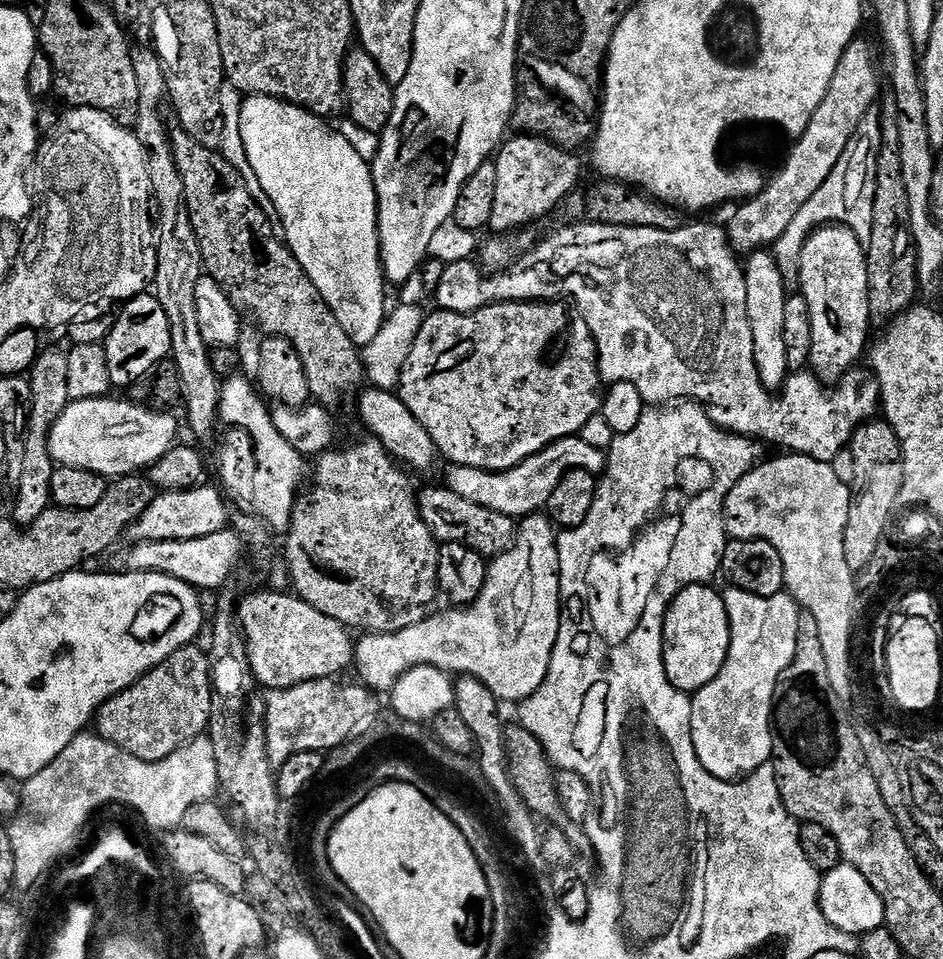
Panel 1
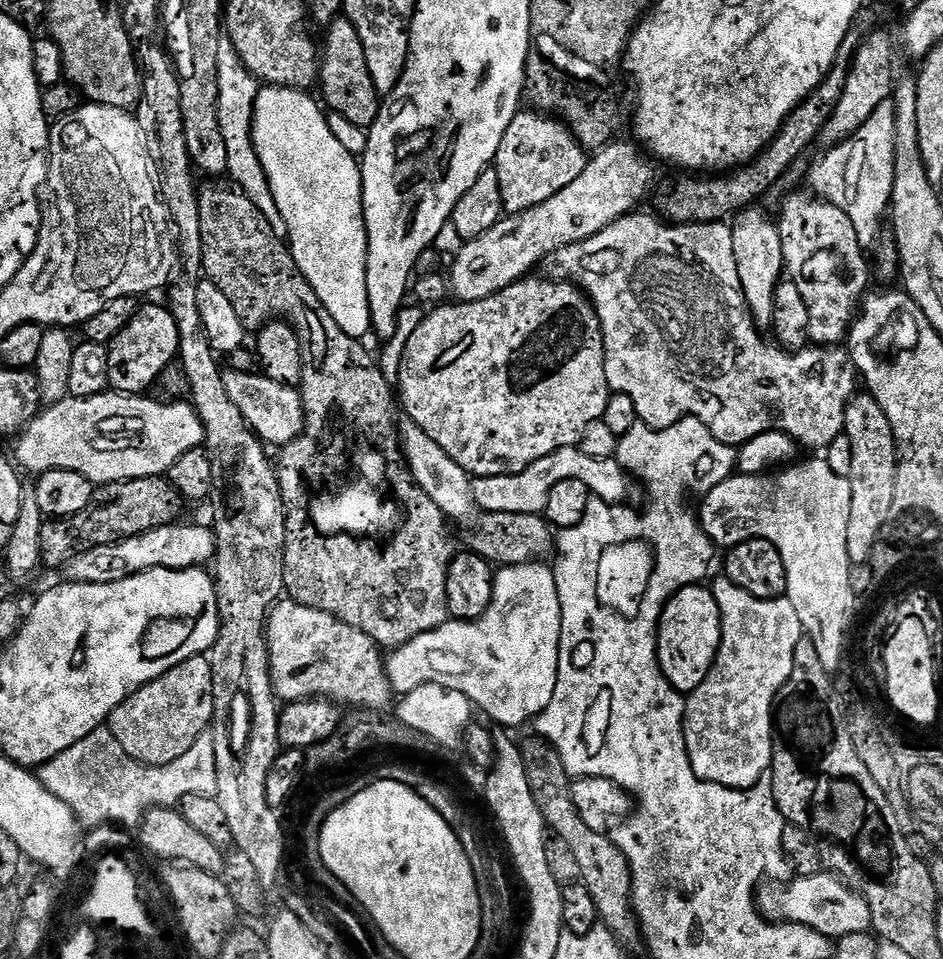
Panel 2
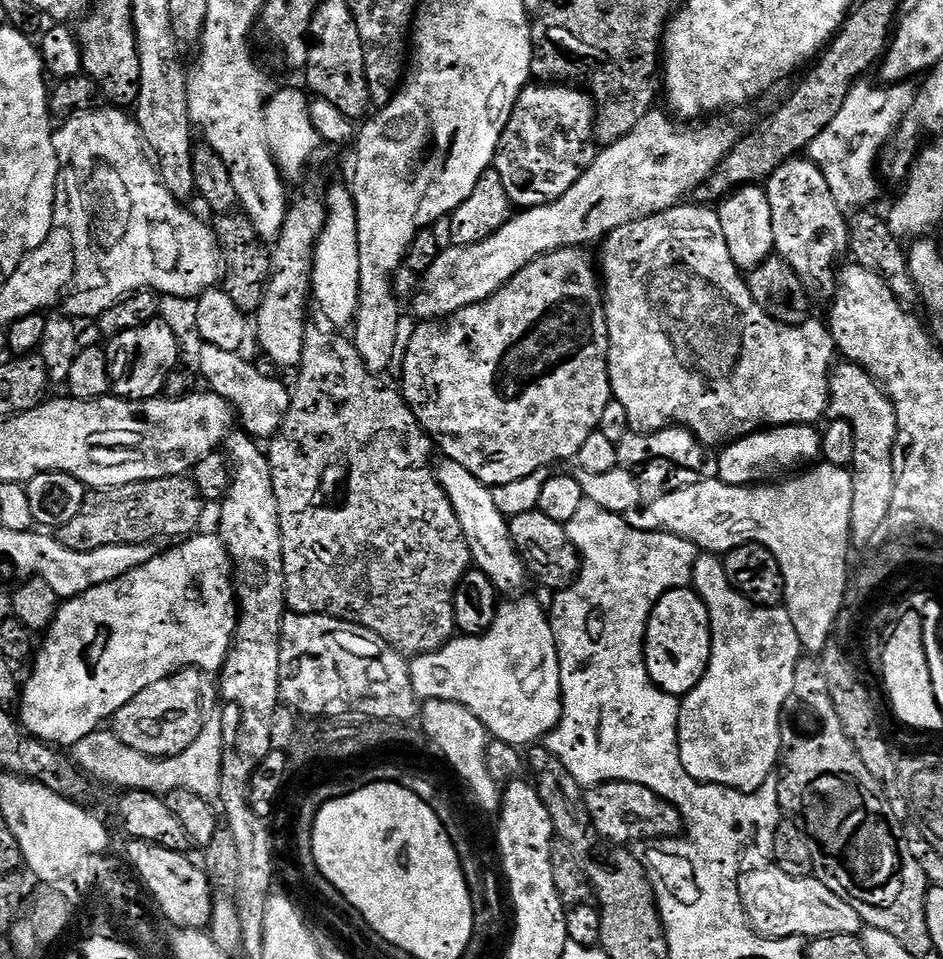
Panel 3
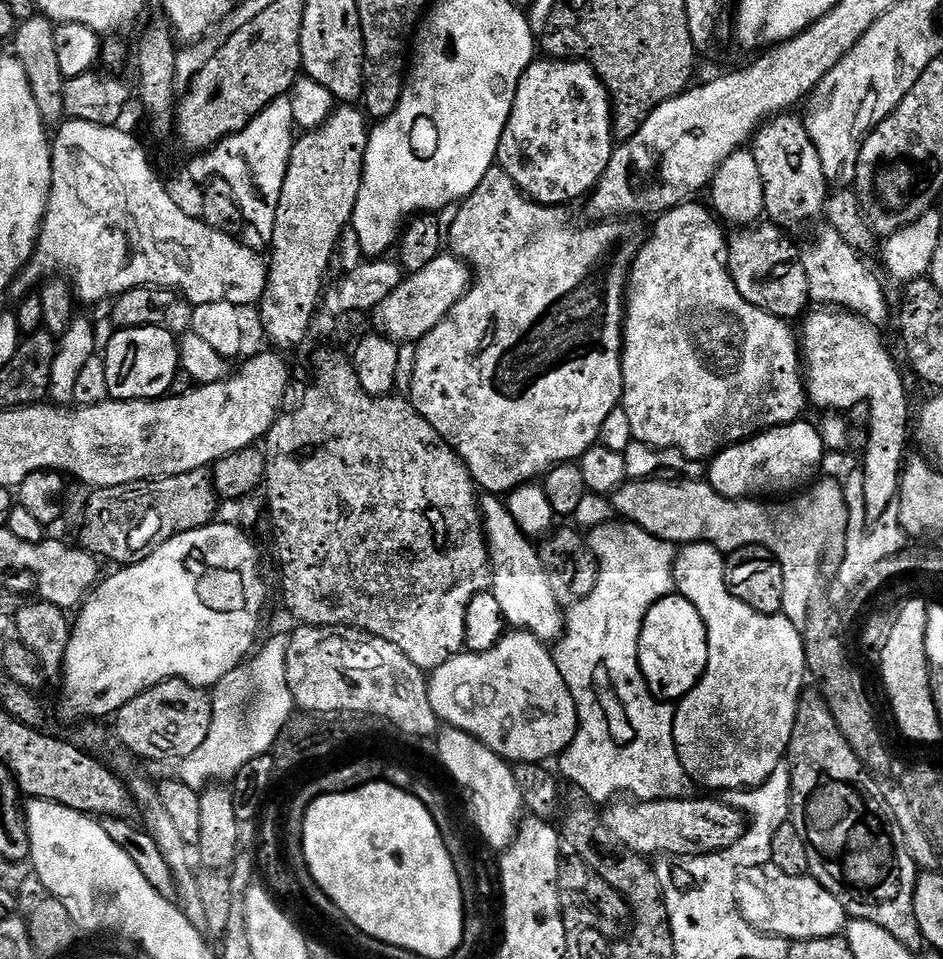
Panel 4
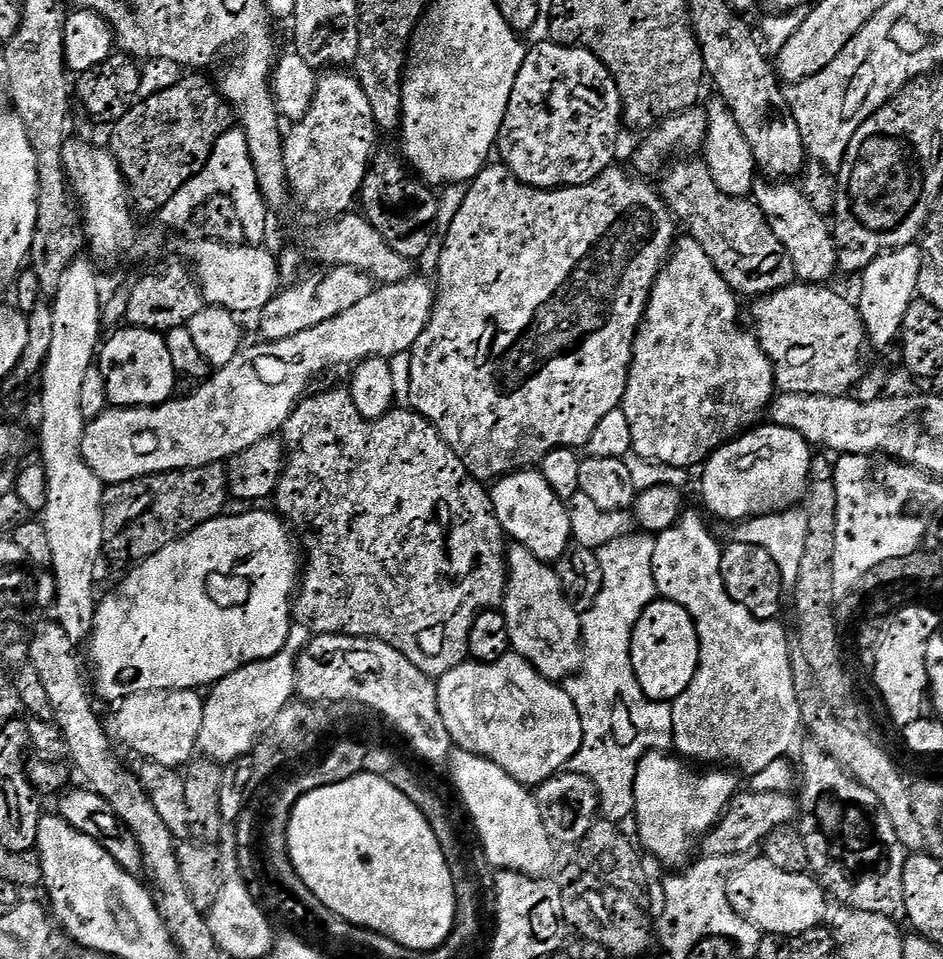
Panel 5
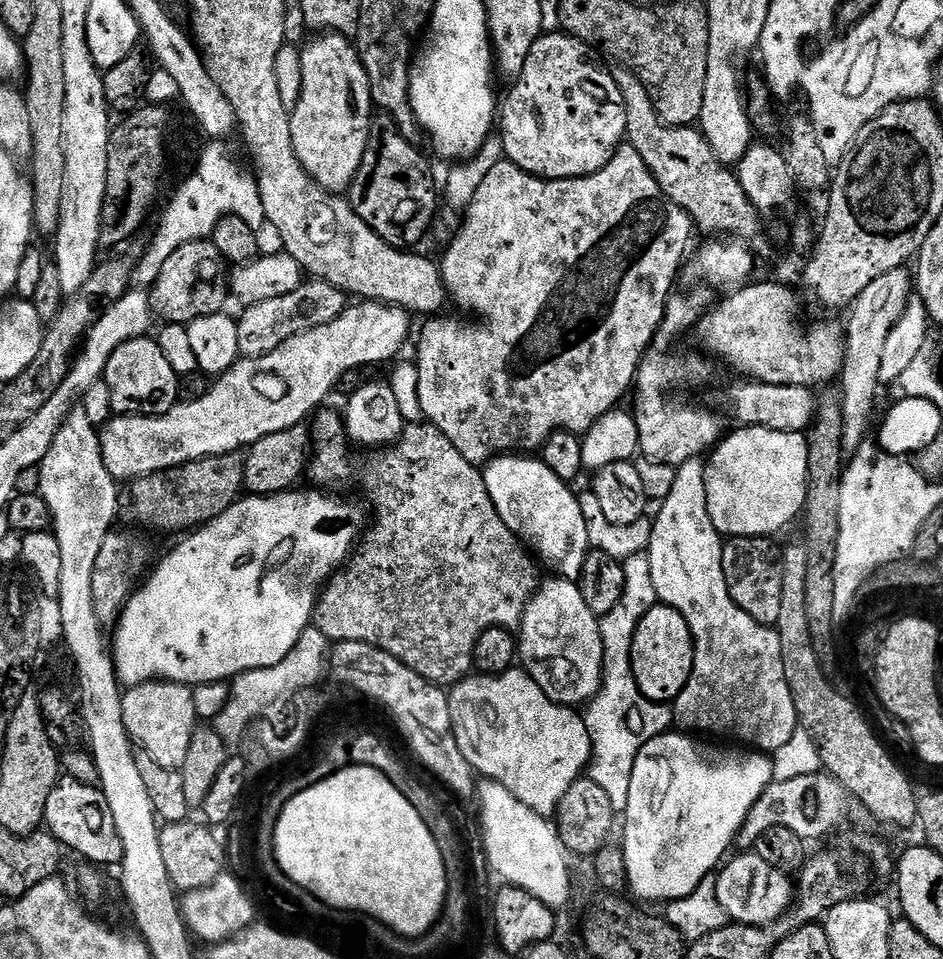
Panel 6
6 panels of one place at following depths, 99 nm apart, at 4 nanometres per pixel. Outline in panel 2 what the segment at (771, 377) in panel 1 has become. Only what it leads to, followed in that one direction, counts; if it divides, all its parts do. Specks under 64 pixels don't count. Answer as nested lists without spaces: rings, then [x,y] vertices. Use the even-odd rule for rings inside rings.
[[[759,208],[744,209],[736,214],[731,223],[734,258],[738,265],[739,281],[743,296],[757,327],[771,327],[774,312],[774,290],[785,273],[784,255],[779,227]]]

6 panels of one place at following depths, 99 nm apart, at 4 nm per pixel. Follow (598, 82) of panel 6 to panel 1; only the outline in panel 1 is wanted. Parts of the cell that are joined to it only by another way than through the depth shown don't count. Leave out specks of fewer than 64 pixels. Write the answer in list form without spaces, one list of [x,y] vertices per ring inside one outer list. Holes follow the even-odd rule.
[[[513,135],[501,143],[494,156],[498,186],[494,190],[494,214],[490,214],[493,233],[503,234],[527,229],[535,220],[552,212],[572,192],[580,180],[579,155],[559,148],[537,136]]]

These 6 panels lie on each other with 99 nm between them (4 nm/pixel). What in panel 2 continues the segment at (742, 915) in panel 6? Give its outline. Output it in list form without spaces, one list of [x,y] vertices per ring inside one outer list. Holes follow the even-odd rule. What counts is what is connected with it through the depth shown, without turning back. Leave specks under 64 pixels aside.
[[[827,871],[816,876],[801,876],[791,883],[765,881],[757,889],[757,909],[769,923],[790,923],[810,926],[823,936],[839,938],[872,928],[870,906],[849,888],[839,876]]]

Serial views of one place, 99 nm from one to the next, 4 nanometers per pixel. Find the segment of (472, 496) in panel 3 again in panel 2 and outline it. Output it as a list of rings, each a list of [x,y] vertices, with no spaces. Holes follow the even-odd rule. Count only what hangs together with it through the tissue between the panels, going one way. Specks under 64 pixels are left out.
[[[404,418],[399,421],[399,443],[402,445],[404,458],[408,463],[408,468],[413,472],[418,486],[430,496],[431,501],[444,512],[449,521],[473,519],[472,512],[477,511],[476,499],[472,493],[473,477],[422,426],[418,426],[414,421]]]

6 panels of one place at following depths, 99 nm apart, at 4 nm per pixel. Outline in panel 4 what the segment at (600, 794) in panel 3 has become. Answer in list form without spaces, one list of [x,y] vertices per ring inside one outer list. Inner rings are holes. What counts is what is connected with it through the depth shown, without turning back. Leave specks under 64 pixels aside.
[[[620,798],[609,803],[602,815],[610,834],[614,834],[622,846],[630,846],[630,850],[645,858],[652,858],[655,852],[665,852],[671,858],[709,856],[712,852],[735,848],[745,835],[745,815],[727,799],[698,799],[642,801]]]

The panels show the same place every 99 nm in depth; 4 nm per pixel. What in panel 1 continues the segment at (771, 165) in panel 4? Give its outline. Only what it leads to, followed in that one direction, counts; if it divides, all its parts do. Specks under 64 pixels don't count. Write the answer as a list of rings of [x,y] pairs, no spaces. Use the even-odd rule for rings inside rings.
[[[828,224],[824,228],[817,228],[816,231],[808,235],[808,241],[802,246],[798,279],[800,279],[799,295],[804,296],[806,298],[806,306],[810,306],[810,358],[808,363],[811,371],[815,372],[817,378],[822,382],[829,382],[828,380],[838,382],[850,369],[857,367],[865,359],[866,349],[870,344],[870,336],[868,340],[868,327],[873,327],[874,324],[872,311],[870,310],[870,298],[868,297],[868,258],[865,245],[861,244],[860,240],[851,230],[839,224]]]

